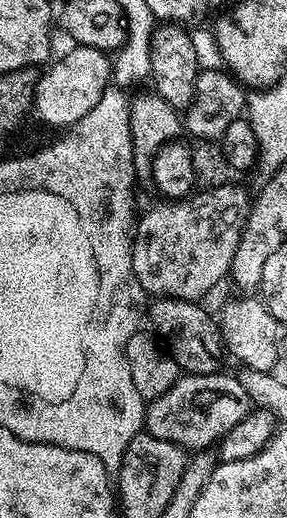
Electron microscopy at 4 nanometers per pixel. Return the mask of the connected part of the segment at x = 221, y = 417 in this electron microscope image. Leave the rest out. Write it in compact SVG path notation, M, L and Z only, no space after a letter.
M222 373L181 375L168 392L147 403L145 431L188 450L207 449L217 443L250 411L248 396L235 375Z

